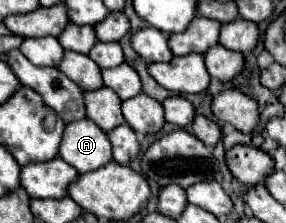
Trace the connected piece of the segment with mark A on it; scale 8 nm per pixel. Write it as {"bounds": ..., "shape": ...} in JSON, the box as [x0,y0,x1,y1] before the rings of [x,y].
{"bounds":[60,121,112,173],"shape":[[[72,121],[64,129],[60,155],[80,173],[88,173],[112,161],[112,145],[108,135],[92,121]]]}

